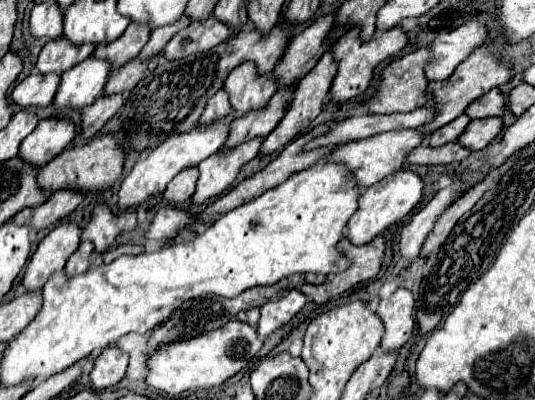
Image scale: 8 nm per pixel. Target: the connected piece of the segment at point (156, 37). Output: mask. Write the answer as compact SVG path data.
M182 16L176 24L170 24L170 26L162 26L162 28L158 28L158 30L154 30L152 34L150 34L150 40L148 40L148 44L142 48L142 52L140 52L140 56L138 58L142 58L142 60L148 60L148 58L152 58L152 56L158 56L162 50L164 50L164 46L166 46L166 42L178 32L178 30L182 30L182 28L186 28L190 24L190 18L186 18L186 16Z

